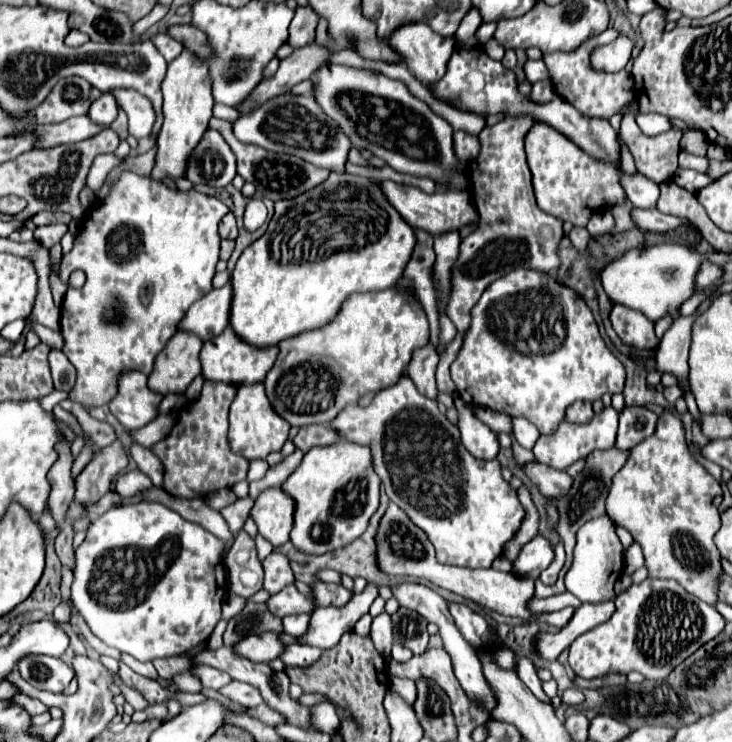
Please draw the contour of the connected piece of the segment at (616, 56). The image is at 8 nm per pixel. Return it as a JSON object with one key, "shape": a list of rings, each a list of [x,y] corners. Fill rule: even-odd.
{"shape":[[[622,34],[612,44],[600,46],[600,48],[594,50],[594,54],[592,54],[592,66],[596,70],[604,70],[604,72],[618,72],[630,60],[632,48],[634,48],[632,40]]]}

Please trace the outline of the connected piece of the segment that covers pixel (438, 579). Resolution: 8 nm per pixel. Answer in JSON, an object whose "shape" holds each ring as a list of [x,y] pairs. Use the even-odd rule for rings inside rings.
{"shape":[[[392,502],[380,522],[376,542],[378,542],[378,566],[386,574],[414,576],[420,580],[428,580],[436,586],[442,586],[442,588],[452,590],[464,598],[470,598],[488,610],[494,610],[498,614],[510,616],[510,618],[520,618],[520,620],[532,624],[532,618],[528,618],[528,598],[534,598],[534,580],[518,578],[514,574],[498,572],[492,568],[468,570],[468,568],[440,564],[434,558],[434,546],[430,544],[424,530],[420,530],[416,524],[412,524],[412,520]]]}

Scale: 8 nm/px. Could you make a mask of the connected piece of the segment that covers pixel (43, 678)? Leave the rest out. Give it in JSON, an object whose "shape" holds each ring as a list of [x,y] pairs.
{"shape":[[[38,654],[22,658],[18,662],[18,670],[20,676],[34,688],[48,690],[54,694],[60,694],[74,676],[72,666],[64,664],[60,658],[38,656]]]}

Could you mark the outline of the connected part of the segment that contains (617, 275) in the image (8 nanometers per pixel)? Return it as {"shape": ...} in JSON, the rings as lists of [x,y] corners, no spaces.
{"shape":[[[658,244],[646,246],[642,252],[632,248],[630,252],[622,254],[614,262],[610,262],[602,272],[600,280],[606,294],[628,308],[640,310],[650,320],[658,320],[664,314],[678,316],[678,306],[694,294],[694,274],[700,266],[704,256],[696,250],[690,250],[680,244]]]}

